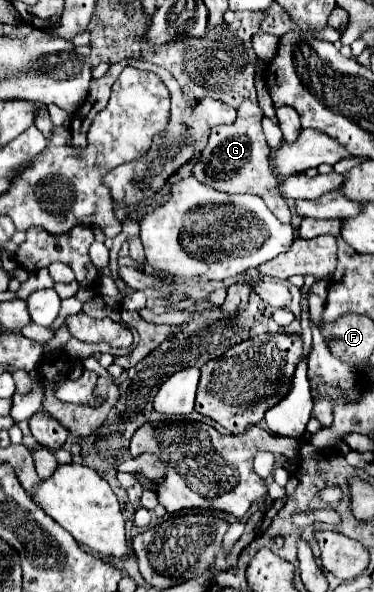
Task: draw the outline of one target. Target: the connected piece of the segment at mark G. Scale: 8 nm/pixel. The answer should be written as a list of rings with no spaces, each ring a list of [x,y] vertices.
[[[244,101],[238,109],[238,119],[232,125],[220,125],[214,129],[208,147],[202,151],[198,161],[194,163],[192,177],[196,177],[202,185],[208,185],[216,191],[224,193],[254,193],[264,199],[264,203],[272,209],[272,213],[282,221],[288,223],[290,207],[288,203],[274,193],[274,187],[278,183],[276,173],[272,173],[268,165],[270,147],[266,145],[266,139],[262,135],[262,121],[264,113],[256,103]]]

